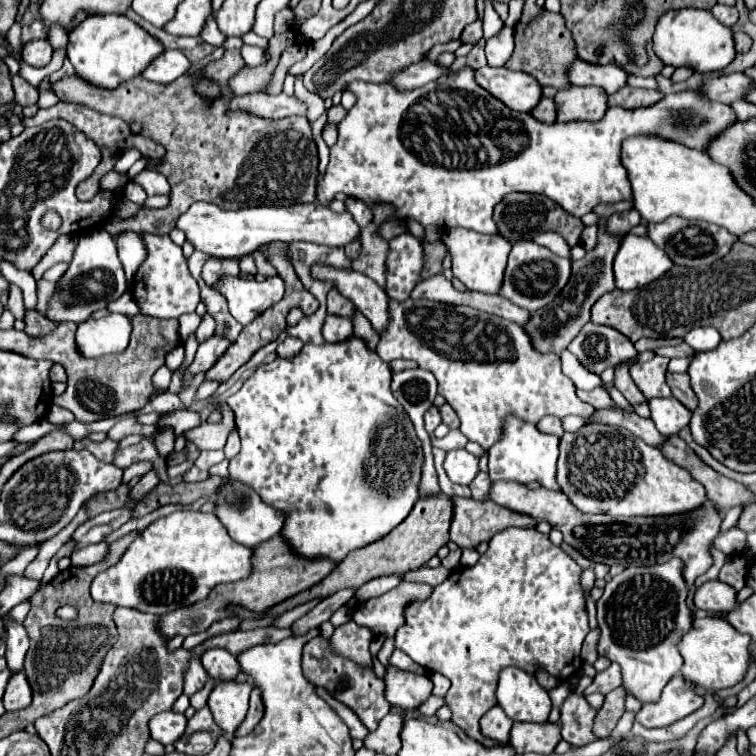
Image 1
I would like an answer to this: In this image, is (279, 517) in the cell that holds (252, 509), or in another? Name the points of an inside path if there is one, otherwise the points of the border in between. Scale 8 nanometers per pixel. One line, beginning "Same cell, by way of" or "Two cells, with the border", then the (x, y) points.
Same cell, by way of (267, 521)

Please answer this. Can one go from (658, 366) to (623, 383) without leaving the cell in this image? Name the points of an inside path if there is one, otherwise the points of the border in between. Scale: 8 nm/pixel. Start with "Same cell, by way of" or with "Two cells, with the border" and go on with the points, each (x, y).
Two cells, with the border (635, 363), (630, 369), (631, 378), (647, 402)

